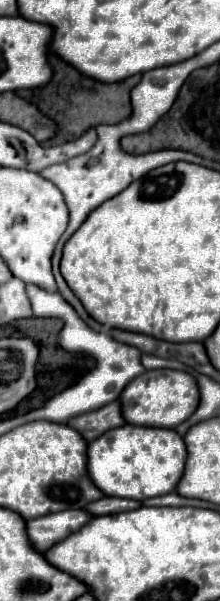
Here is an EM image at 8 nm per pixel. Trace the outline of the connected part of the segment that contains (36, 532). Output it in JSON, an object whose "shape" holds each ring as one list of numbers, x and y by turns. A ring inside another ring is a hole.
{"shape":[[86,509,58,511,54,515,44,515,28,521,28,537,36,551,46,553,50,547,60,543,68,535,76,533,80,527,84,527,92,519,94,515,88,513]]}

